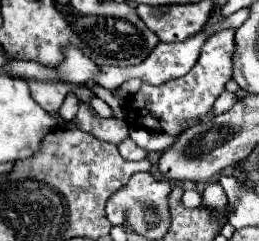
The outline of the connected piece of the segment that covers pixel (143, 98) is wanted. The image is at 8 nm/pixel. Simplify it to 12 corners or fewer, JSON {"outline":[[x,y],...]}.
{"outline":[[234,30],[204,42],[190,74],[146,86],[126,120],[178,136],[232,78]]}

